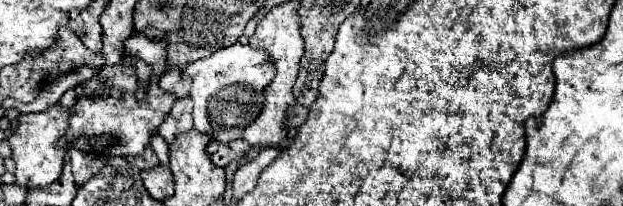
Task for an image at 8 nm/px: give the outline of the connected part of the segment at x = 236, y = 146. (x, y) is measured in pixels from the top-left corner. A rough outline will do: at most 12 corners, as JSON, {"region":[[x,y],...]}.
{"region":[[242,139],[232,143],[212,141],[206,149],[212,163],[226,167],[242,159],[250,145]]}

